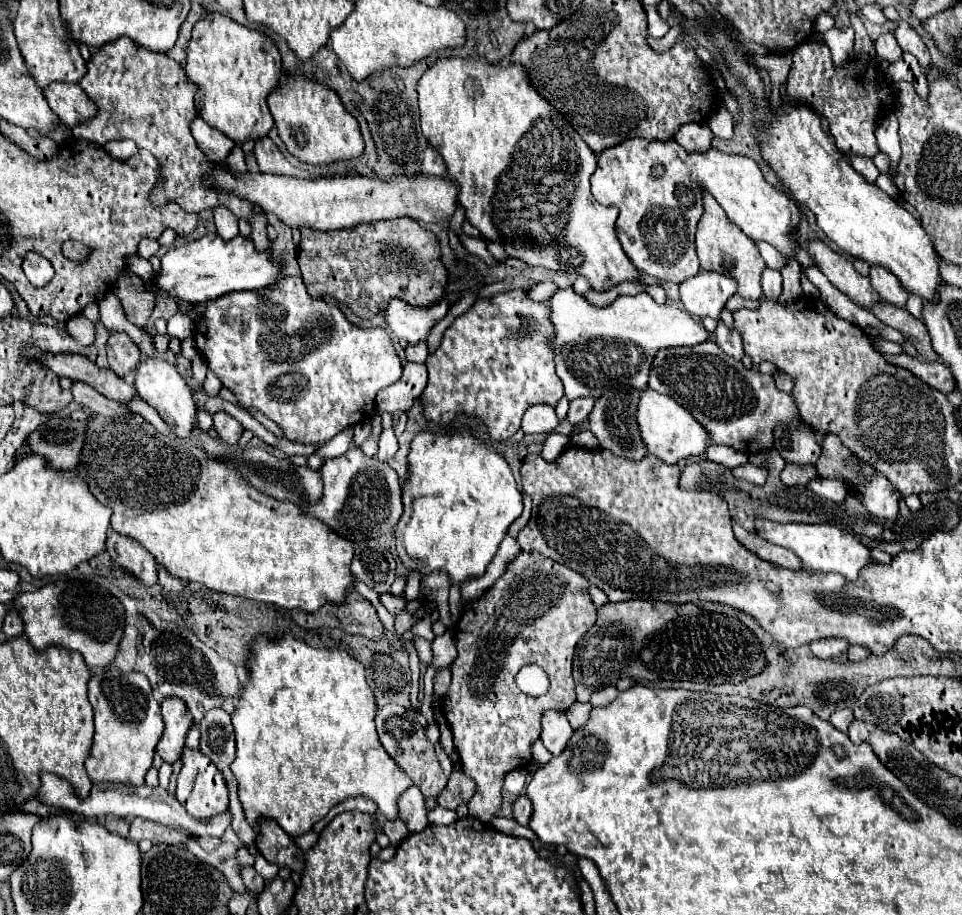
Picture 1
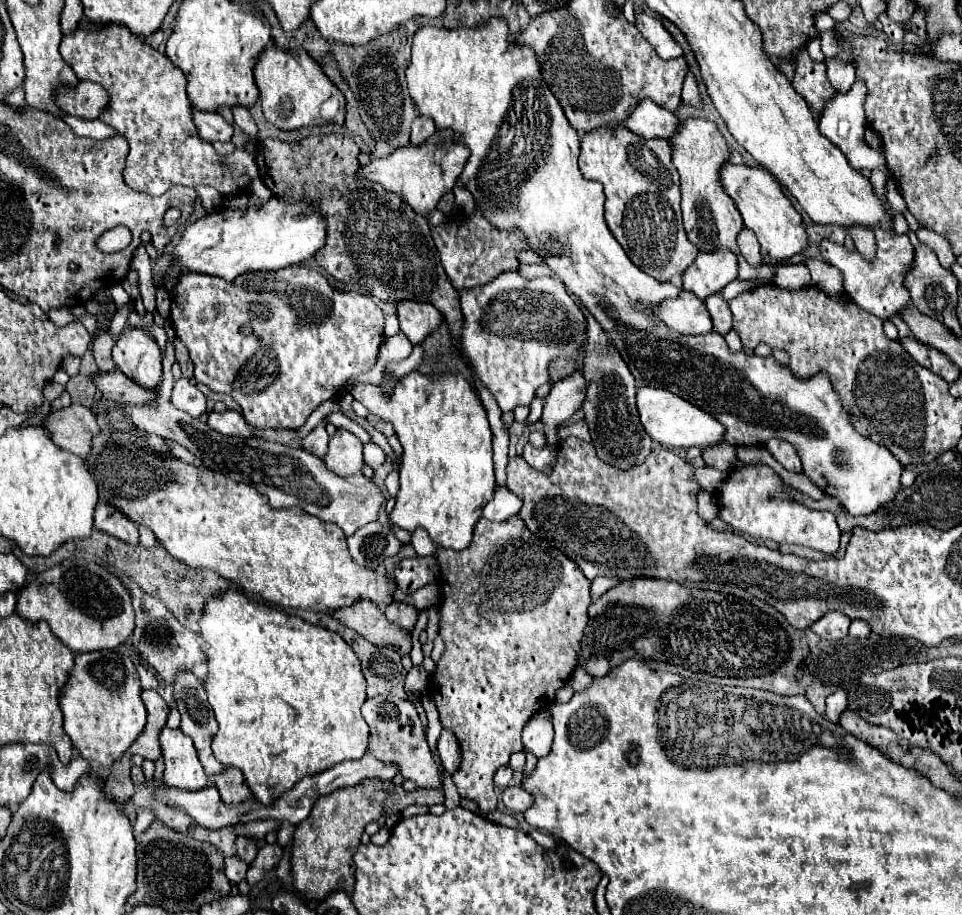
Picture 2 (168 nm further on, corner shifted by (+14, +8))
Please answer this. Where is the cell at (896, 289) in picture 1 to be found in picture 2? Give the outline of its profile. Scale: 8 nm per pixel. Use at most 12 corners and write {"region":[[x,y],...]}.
{"region":[[851,226],[857,252],[873,260],[875,236],[871,228]]}

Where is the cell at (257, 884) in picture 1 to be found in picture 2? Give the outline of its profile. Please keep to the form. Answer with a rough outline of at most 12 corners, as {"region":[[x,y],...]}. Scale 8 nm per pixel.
{"region":[[237,838],[237,856],[251,864],[257,856],[257,840]]}

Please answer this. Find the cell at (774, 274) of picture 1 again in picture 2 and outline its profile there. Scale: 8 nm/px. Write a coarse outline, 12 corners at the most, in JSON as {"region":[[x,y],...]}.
{"region":[[741,228],[737,244],[743,258],[759,266],[759,242],[749,228]]}

